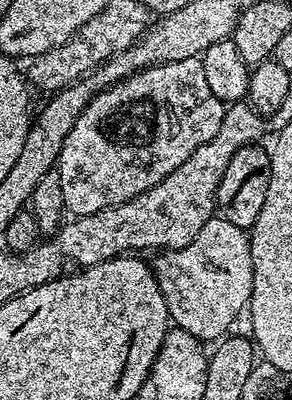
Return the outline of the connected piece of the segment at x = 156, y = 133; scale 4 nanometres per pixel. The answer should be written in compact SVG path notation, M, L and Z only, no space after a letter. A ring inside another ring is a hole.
M200 58L164 62L161 66L147 66L144 70L139 70L136 74L131 74L128 78L123 78L120 82L113 83L108 89L101 90L99 94L93 94L84 110L74 120L74 124L70 128L70 136L66 136L58 159L65 211L72 216L102 212L106 208L122 204L126 200L130 200L134 196L154 188L154 184L158 184L166 176L170 176L170 172L174 172L174 168L178 168L178 164L182 164L182 160L187 160L190 157L190 152L194 152L194 148L202 148L202 144L206 144L206 140L211 140L218 133L218 128L222 125L225 109L225 103L220 102L218 96L214 96L214 92L210 92L210 84L206 81L204 64Z

